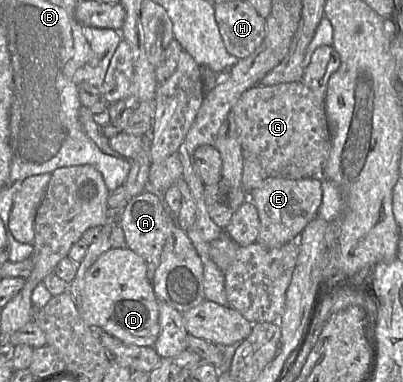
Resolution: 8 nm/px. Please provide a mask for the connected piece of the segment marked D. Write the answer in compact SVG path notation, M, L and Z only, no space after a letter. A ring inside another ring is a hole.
M112 247L104 252L86 272L79 313L89 327L104 331L123 343L153 346L160 332L159 300L147 277L143 259L128 247Z

